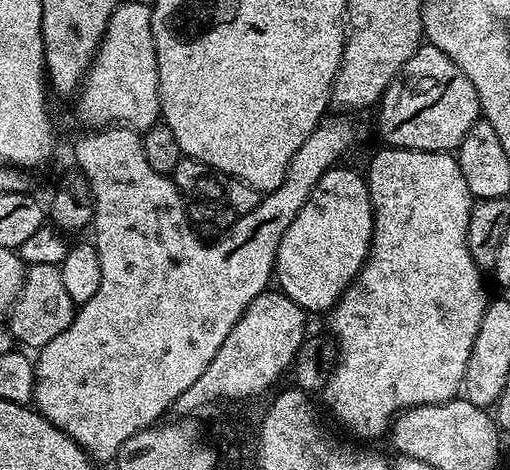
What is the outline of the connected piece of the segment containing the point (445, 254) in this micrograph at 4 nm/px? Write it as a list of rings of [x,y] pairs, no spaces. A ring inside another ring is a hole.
[[[382,146],[382,149],[370,160],[370,172],[365,173],[366,185],[370,188],[372,210],[374,211],[374,229],[370,253],[366,262],[358,271],[353,284],[346,289],[342,299],[334,305],[329,313],[329,331],[336,337],[338,346],[338,363],[330,381],[326,383],[324,397],[326,404],[334,411],[334,416],[354,436],[363,436],[366,440],[374,440],[377,436],[385,437],[394,423],[394,417],[408,408],[425,404],[444,404],[455,399],[462,392],[464,370],[468,370],[468,354],[472,354],[472,342],[476,342],[476,330],[480,330],[480,318],[484,318],[484,310],[488,303],[486,288],[482,285],[483,269],[472,262],[472,254],[468,254],[468,218],[472,197],[468,190],[468,182],[464,182],[464,174],[460,174],[457,155],[449,152],[417,152],[407,148]]]

